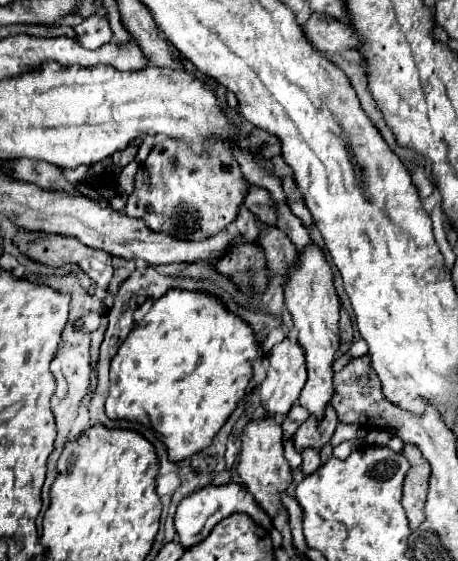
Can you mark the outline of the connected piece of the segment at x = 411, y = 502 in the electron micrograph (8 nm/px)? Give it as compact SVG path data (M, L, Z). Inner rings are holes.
M406 444L402 454L410 460L412 468L404 480L404 498L402 498L402 506L406 510L406 516L410 520L410 530L416 530L422 522L424 522L424 502L426 502L426 494L428 494L428 478L430 478L430 464L428 460L422 456L422 452L412 446Z

